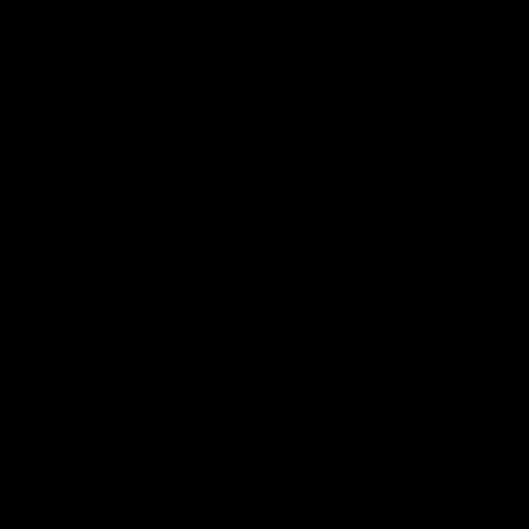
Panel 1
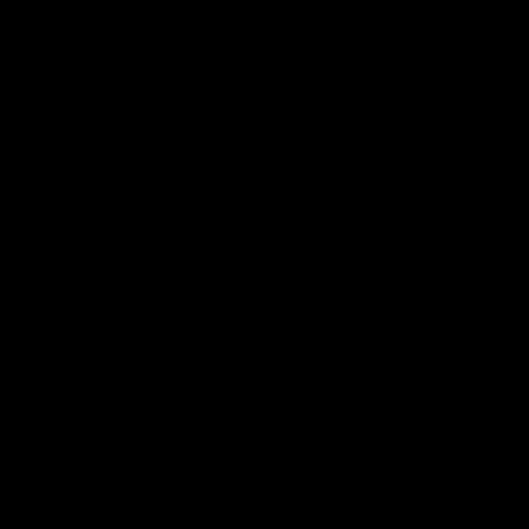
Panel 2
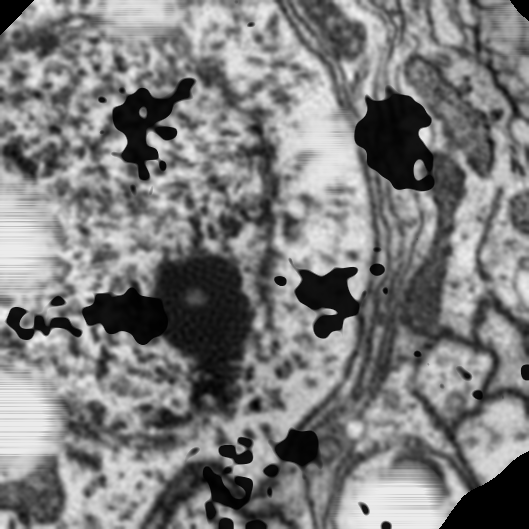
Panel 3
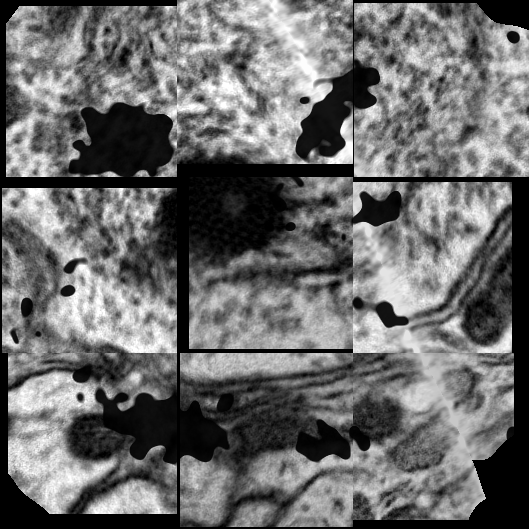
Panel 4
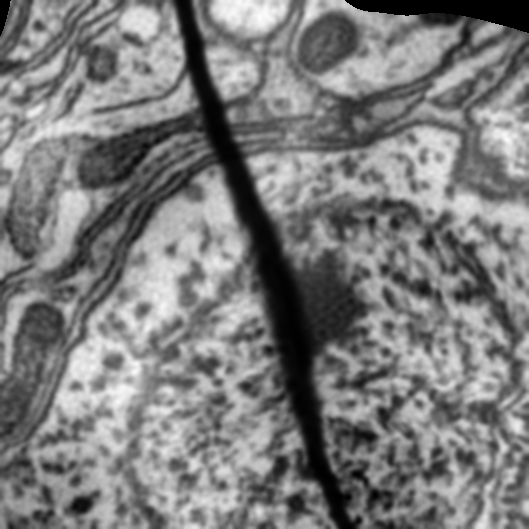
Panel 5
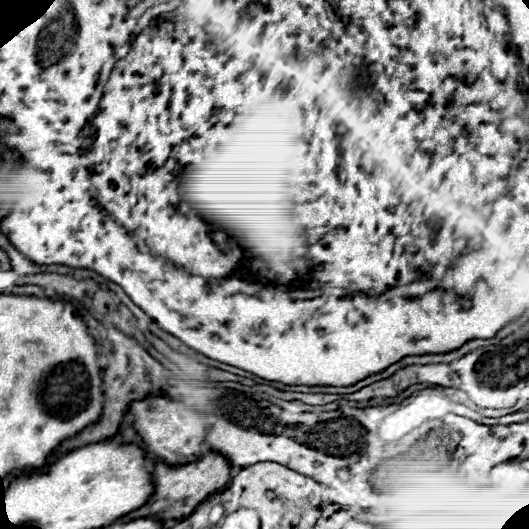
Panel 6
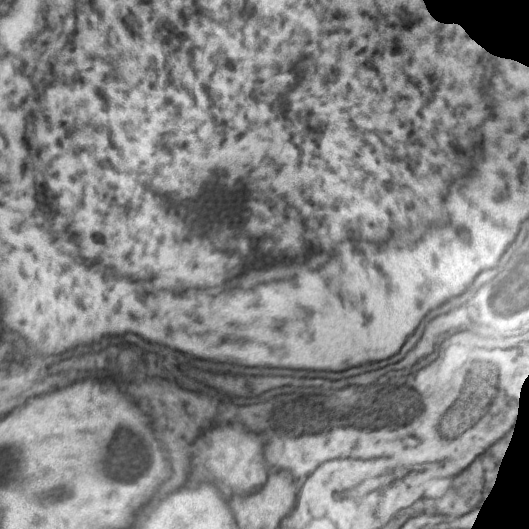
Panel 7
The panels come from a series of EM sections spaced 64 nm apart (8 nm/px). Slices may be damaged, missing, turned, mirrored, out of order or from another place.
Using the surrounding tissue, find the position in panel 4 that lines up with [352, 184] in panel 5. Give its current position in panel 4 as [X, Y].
[128, 310]

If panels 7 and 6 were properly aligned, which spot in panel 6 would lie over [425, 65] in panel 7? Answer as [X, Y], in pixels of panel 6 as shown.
[467, 126]

